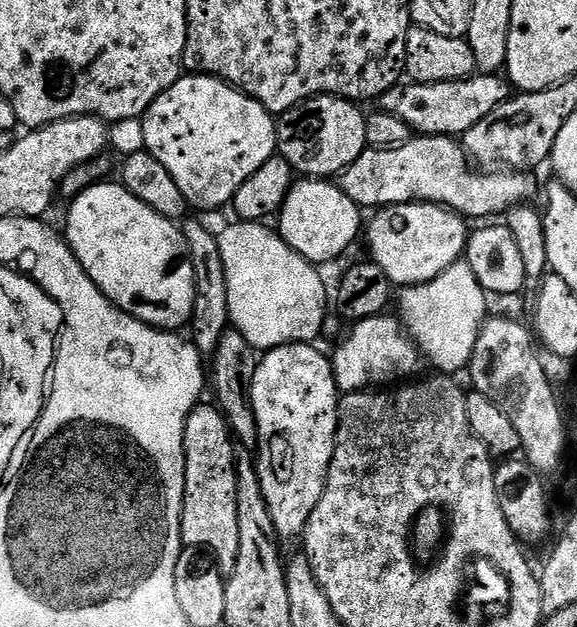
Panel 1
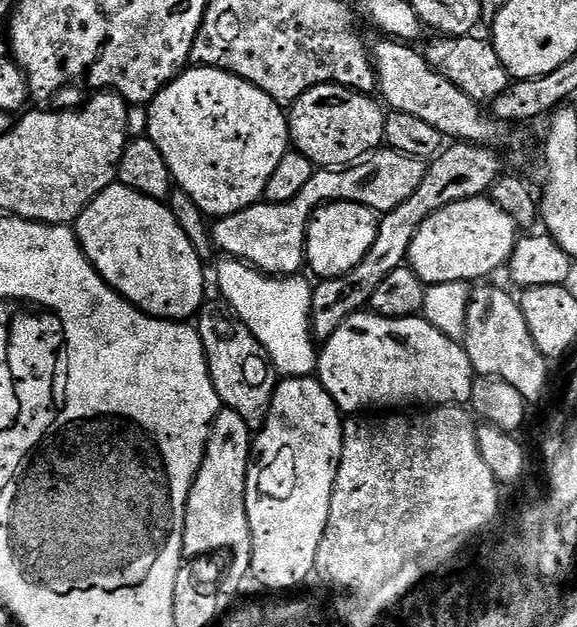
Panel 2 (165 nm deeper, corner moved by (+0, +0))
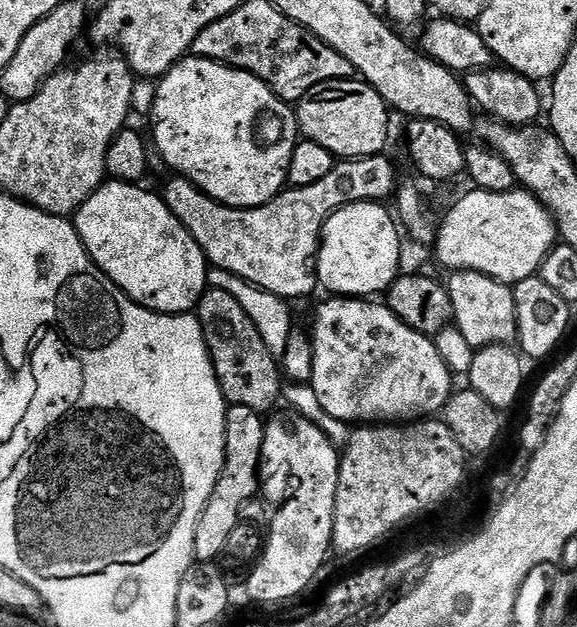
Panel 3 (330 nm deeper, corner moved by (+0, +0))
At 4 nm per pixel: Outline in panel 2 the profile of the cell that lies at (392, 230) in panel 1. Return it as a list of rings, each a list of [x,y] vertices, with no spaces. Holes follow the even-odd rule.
[[[492,199],[454,202],[420,223],[408,246],[406,264],[414,269],[425,286],[458,280],[480,282],[495,268],[503,269],[507,265],[517,239],[516,223]]]

